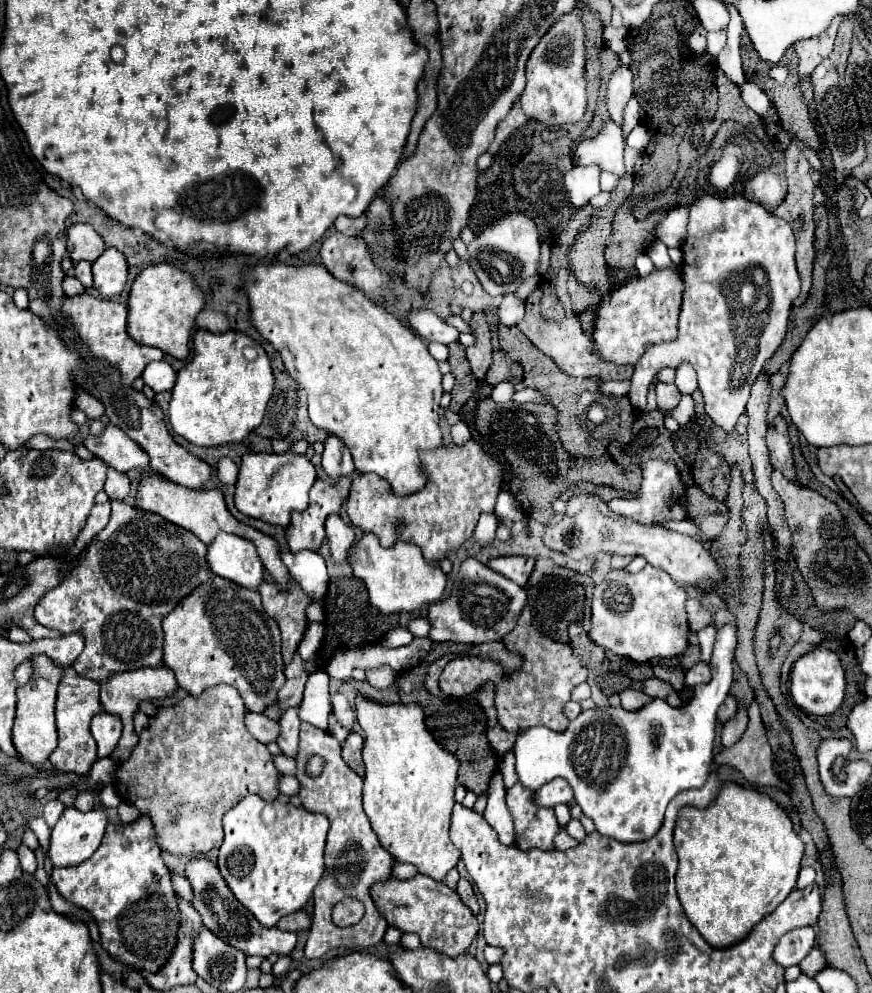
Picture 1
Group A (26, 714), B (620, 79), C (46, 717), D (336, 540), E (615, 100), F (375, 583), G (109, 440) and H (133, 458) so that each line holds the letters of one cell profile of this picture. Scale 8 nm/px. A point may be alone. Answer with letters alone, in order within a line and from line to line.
A C
B E
D
F
G H

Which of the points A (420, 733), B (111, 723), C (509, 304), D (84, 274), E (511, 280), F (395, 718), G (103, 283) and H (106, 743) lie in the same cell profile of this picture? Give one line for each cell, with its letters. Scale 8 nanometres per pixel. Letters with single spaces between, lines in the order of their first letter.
A F
B H
C
D
E
G

